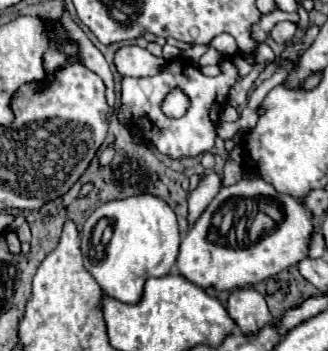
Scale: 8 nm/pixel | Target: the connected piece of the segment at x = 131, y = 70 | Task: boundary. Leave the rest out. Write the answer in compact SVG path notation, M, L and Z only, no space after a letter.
M126 44L114 54L114 66L122 76L152 76L158 74L164 64L164 58L156 58L146 48L134 44Z

